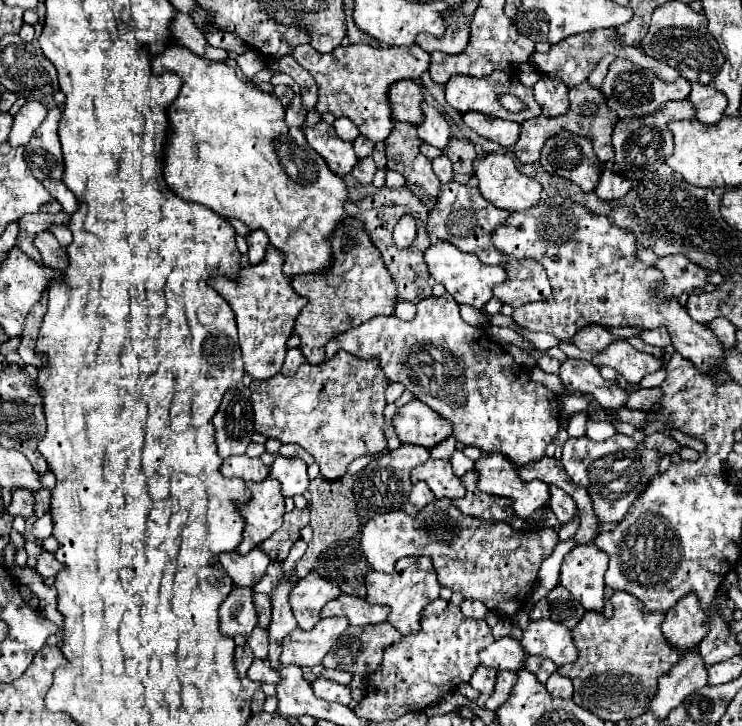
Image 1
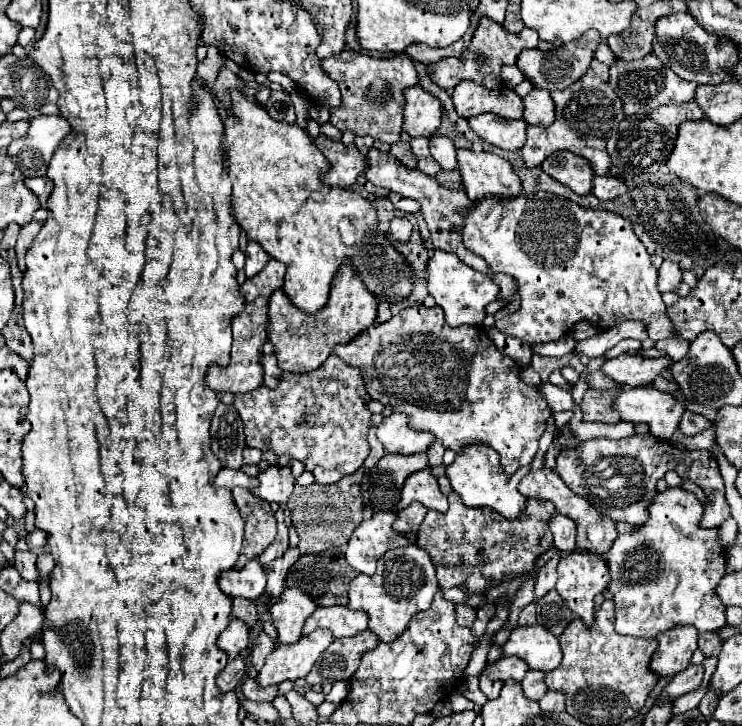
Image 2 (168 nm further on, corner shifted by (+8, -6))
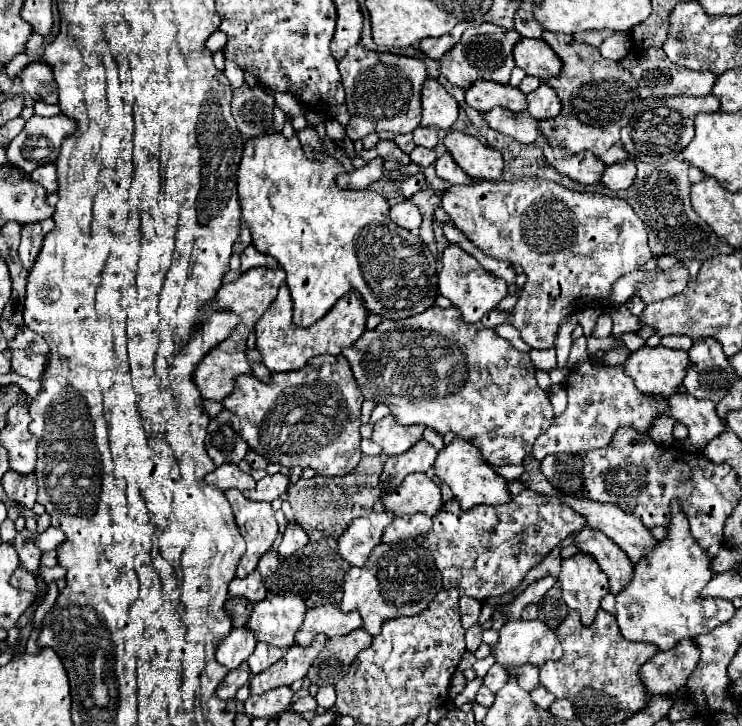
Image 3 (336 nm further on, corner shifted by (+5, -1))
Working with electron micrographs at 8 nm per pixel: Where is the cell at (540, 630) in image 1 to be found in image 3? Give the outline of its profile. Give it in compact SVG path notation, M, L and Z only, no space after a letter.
M510 619L498 631L500 639L492 645L492 655L502 667L518 667L524 663L544 665L562 657L562 645L556 633L540 621Z

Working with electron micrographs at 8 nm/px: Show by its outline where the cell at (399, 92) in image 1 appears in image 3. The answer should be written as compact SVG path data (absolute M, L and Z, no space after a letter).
M428 79L422 89L422 125L448 131L458 119L458 103L436 81Z

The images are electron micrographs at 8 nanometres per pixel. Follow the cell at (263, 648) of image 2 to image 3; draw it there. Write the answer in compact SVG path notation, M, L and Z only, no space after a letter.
M258 643L256 649L254 649L254 653L248 657L250 671L256 675L256 673L268 669L268 667L274 665L274 663L280 659L280 655L284 655L286 651L288 651L288 649L282 649L282 647L278 649L278 647L268 647L266 643Z

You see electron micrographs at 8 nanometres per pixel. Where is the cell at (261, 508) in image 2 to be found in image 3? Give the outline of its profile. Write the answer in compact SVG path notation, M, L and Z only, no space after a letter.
M228 489L224 491L224 495L246 541L246 553L240 559L236 571L238 577L246 577L258 567L260 557L272 547L274 539L278 537L274 509L270 503L252 503L250 499L244 499L244 495L236 489Z

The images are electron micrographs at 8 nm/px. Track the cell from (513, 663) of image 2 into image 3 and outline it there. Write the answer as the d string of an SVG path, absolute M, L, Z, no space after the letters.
M530 663L524 665L524 667L514 667L510 671L510 675L518 677L518 685L524 691L532 691L532 689L536 689L540 685L540 681L538 681L538 667L532 667Z

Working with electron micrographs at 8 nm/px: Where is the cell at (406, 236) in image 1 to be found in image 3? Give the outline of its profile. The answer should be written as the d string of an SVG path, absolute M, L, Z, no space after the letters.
M408 199L390 209L390 219L396 225L400 225L400 227L412 231L412 233L418 233L420 223L422 223L422 215L420 215L418 207L412 201L408 201Z

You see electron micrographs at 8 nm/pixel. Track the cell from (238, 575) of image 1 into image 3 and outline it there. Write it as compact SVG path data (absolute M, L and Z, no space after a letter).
M252 571L250 575L246 575L244 579L234 577L228 585L228 595L230 597L246 597L252 603L258 603L266 597L266 587L264 581L260 577L258 571Z

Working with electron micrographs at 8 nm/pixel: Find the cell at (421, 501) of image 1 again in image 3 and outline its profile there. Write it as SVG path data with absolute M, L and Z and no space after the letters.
M408 515L404 519L394 519L384 535L382 541L384 543L398 543L398 541L406 541L418 535L426 535L432 529L432 519L428 519L426 515Z

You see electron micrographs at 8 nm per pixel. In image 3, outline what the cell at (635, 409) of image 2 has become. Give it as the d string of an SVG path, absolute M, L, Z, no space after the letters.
M676 393L668 399L672 399L670 417L688 427L687 451L692 449L696 453L702 453L714 437L726 431L722 419L716 413L716 403L692 399L688 393Z

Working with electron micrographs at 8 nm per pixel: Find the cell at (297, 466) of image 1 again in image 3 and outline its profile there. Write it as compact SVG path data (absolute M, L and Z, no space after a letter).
M276 473L276 475L266 475L264 479L260 479L256 483L256 489L246 491L244 497L252 499L252 501L274 501L278 499L282 493L286 493L290 485L290 477Z

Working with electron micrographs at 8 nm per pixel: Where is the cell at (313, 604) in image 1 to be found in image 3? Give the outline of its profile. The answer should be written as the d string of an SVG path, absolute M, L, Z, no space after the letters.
M270 593L264 601L260 601L252 607L252 613L250 613L244 627L250 629L256 635L256 639L262 643L268 643L274 647L290 647L294 643L296 631L302 625L304 613L306 613L306 605L300 597L296 597L296 595L272 595Z

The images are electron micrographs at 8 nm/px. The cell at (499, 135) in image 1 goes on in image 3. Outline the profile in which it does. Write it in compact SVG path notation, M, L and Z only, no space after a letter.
M492 109L488 113L484 113L484 119L488 121L488 125L520 143L536 143L540 139L540 127L538 127L538 119L534 119L532 115L528 115L528 111L522 113L514 113L510 109Z

